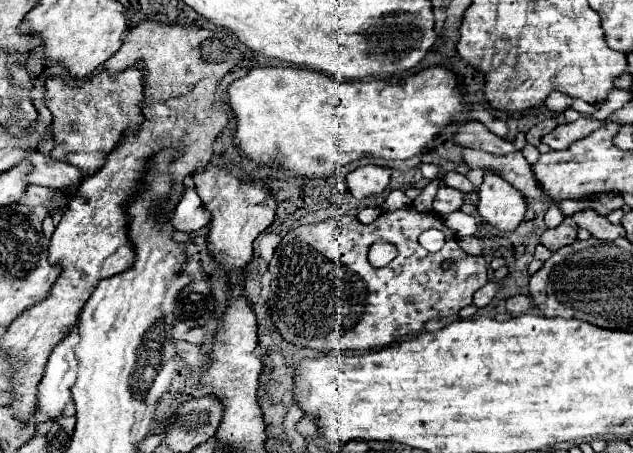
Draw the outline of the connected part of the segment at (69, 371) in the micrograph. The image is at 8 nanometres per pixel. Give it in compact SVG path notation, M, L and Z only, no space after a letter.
M79 326L71 328L71 332L53 348L43 378L39 382L37 402L39 408L35 412L35 422L47 422L59 418L65 404L71 402L71 386L77 378L77 358L75 348L79 344Z

